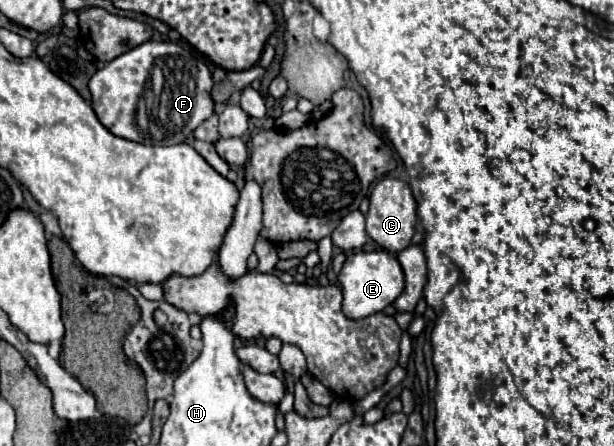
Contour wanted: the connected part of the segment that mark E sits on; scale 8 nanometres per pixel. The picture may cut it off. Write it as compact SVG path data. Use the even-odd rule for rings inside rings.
M356 250L356 252L348 254L348 258L338 274L338 282L340 282L342 294L344 294L344 304L342 304L344 316L350 320L360 320L360 318L366 318L370 314L384 310L400 296L400 292L404 288L404 274L402 274L398 260L394 256L390 256L388 252Z

